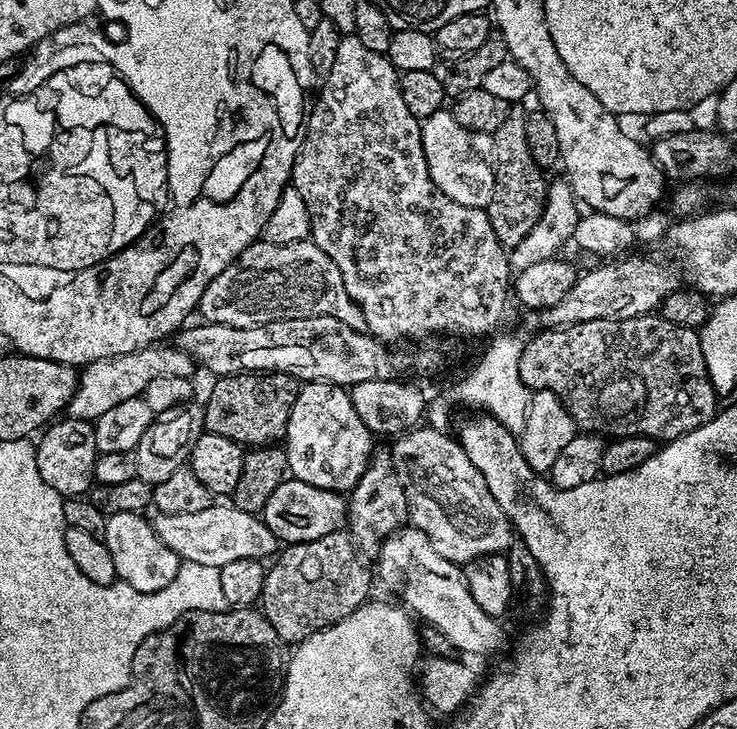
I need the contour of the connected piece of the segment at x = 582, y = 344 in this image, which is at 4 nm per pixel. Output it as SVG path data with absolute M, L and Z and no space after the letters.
M659 314L622 318L621 320L591 320L581 324L570 324L566 328L544 328L532 341L529 339L525 343L522 358L518 358L518 374L525 386L532 392L541 392L542 390L553 392L566 406L566 410L574 418L580 432L607 434L612 438L649 436L651 440L667 442L702 426L706 422L710 422L710 418L714 418L718 411L718 397L710 382L710 374L706 370L706 358L702 358L699 331L686 326L678 326Z

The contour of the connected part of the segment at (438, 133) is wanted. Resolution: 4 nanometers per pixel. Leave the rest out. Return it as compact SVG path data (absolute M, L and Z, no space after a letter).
M441 110L422 121L422 146L430 170L430 178L454 202L467 208L487 209L494 194L492 137L487 132L471 132L453 118L451 111Z

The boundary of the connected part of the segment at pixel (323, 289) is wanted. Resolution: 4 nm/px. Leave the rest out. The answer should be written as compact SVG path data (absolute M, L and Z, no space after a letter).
M311 239L290 242L289 244L252 244L218 278L214 278L202 294L198 312L207 323L225 324L235 328L248 328L252 324L265 324L275 320L290 318L310 318L311 316L329 316L346 322L351 328L364 328L364 312L360 305L353 302L346 290L346 282L342 282L342 270L334 266L330 254L322 250Z

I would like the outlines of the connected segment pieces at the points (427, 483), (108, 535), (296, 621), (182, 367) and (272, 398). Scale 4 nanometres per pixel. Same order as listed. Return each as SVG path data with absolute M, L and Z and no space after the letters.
M417 426L401 435L396 445L391 445L392 461L396 472L400 475L402 486L406 490L408 503L408 518L411 527L422 530L426 538L430 538L430 546L442 558L452 561L457 566L463 566L469 560L486 556L494 551L507 553L514 539L514 529L508 516L498 506L494 494L490 494L490 486L486 486L486 478L470 462L466 450L460 445L459 439L448 437L447 431L431 426Z
M136 512L109 516L102 539L113 558L117 577L136 590L152 593L174 580L182 561L158 538L153 523L146 519L145 515Z
M347 531L290 544L283 550L271 561L272 568L270 564L265 571L258 604L285 645L295 646L310 634L342 622L342 618L354 614L369 599L374 572L364 565L365 557L356 551Z
M164 346L135 348L130 354L102 358L87 365L79 373L76 393L72 395L72 401L68 403L67 415L74 420L95 422L99 416L106 414L106 410L118 406L118 402L126 402L135 396L143 397L146 386L150 386L150 382L154 382L157 378L193 375L194 361L191 356L175 346L160 347Z
M247 370L243 372L237 372L235 376L222 376L215 381L216 385L208 392L208 400L203 401L204 406L204 422L203 427L209 432L214 434L222 434L222 438L230 438L235 444L241 446L272 446L277 442L283 441L287 431L288 423L290 422L290 410L294 406L294 398L296 397L298 391L298 380L297 377L287 373L287 372L270 372L267 374L257 374L254 372L249 372Z

